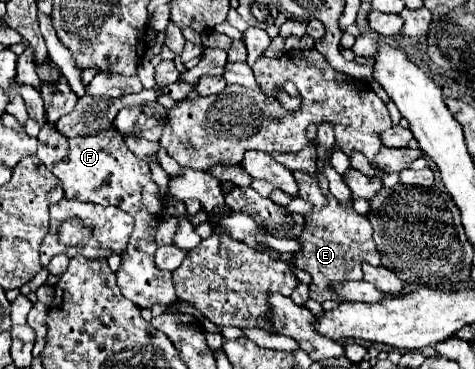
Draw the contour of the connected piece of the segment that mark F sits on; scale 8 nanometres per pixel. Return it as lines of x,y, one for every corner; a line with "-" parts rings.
46,124
38,134
36,156
62,182
66,198
118,206
134,218
134,232
128,240
126,252
120,254
122,262
116,272
116,282
122,296
126,296
140,308
150,308
154,304
174,304
176,292
172,284
172,274
154,268
154,252
158,248
154,242
154,234
162,220
164,204
156,194
156,184
150,178
148,164
128,150
124,138
114,132
114,128
104,130
96,136
66,138
52,124

